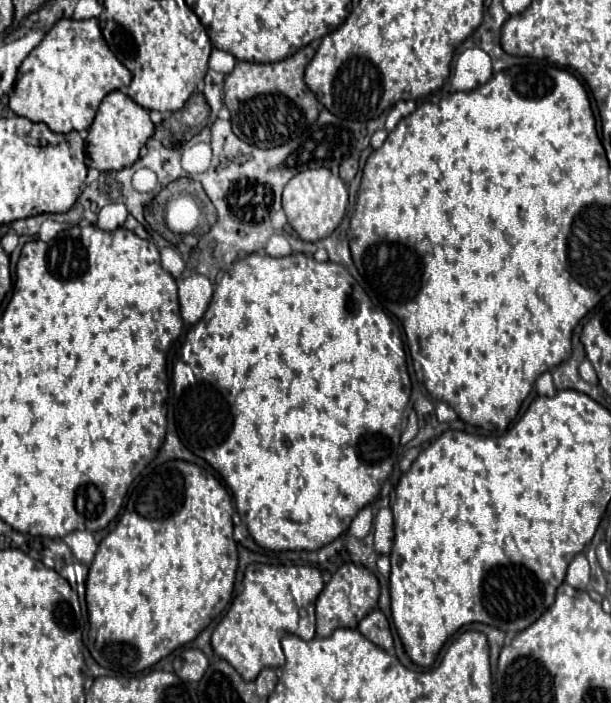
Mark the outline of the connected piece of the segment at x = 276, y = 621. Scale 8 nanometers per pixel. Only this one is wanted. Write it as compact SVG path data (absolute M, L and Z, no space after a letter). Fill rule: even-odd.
M251 563L245 571L243 593L235 597L225 617L213 631L213 651L229 661L243 679L253 681L265 667L281 667L285 655L281 649L281 637L299 629L301 613L307 613L313 623L315 601L323 589L323 577L319 569L307 566L261 565Z

